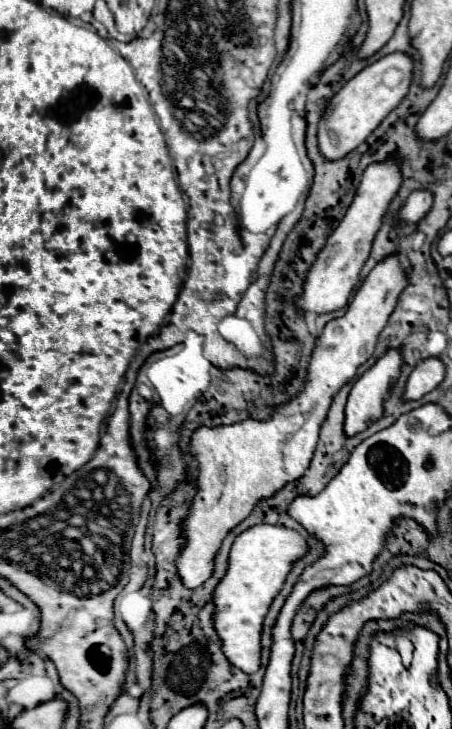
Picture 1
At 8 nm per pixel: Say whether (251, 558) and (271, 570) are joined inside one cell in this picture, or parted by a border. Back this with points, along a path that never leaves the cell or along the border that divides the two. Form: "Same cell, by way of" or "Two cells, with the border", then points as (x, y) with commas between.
Same cell, by way of (261, 562)

